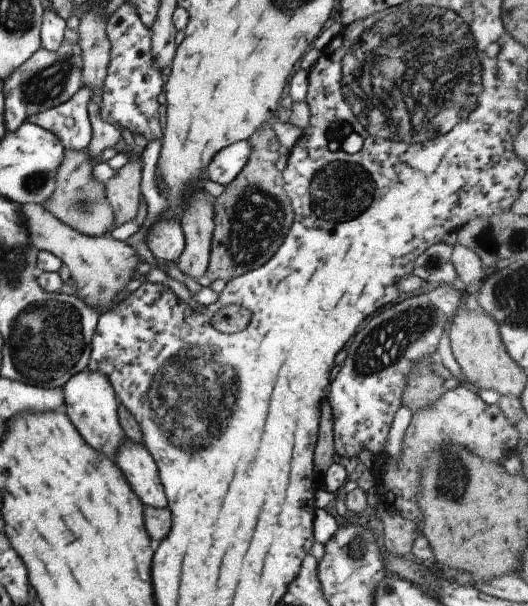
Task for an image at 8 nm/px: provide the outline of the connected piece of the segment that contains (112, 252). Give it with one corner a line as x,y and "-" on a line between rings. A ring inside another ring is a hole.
38,203
19,205
22,222
26,225
26,234
32,247
37,251
54,254
66,268
74,280
76,296
82,302
90,304
90,308
106,308
108,311
114,302
115,294
126,286
132,272
139,263
139,256
128,242
114,240
112,236
88,236
72,229
54,214
50,214

